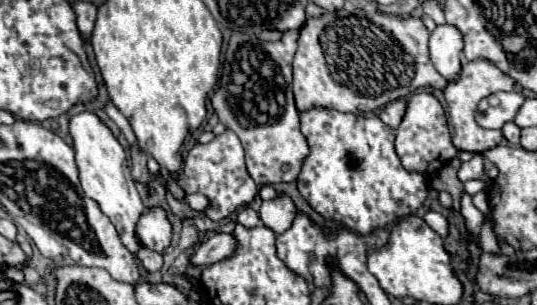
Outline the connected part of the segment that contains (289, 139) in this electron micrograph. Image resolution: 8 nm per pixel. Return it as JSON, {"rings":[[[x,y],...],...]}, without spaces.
{"rings":[[[287,31],[279,41],[259,41],[255,35],[233,33],[211,105],[219,121],[231,129],[245,147],[245,163],[257,187],[295,181],[305,155],[307,141],[299,131],[299,113],[293,99],[291,63],[297,51],[299,31]]]}

